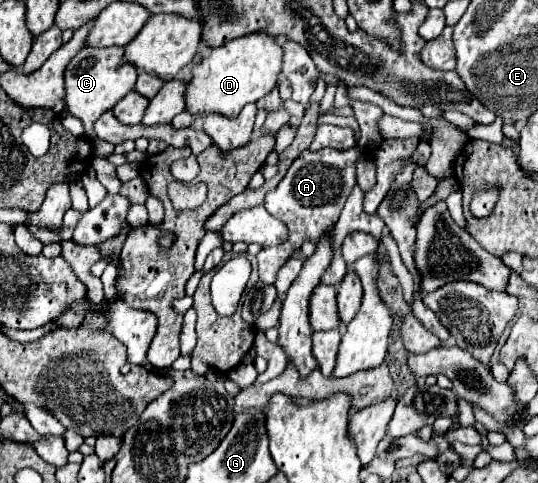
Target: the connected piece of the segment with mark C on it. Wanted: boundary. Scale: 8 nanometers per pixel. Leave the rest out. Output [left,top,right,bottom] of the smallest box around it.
[64,46,138,140]

